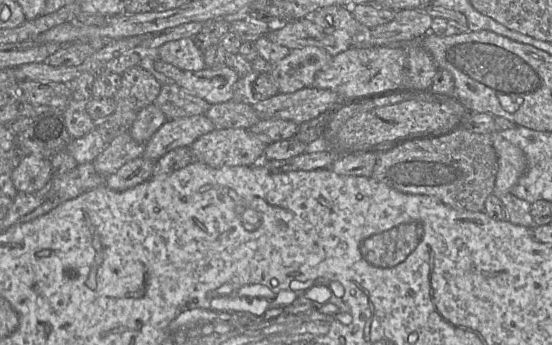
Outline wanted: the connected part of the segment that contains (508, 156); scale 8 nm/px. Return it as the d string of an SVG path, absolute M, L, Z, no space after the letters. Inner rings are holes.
M498 131L488 135L498 156L498 171L492 194L501 197L516 185L527 167L523 151L504 139Z

